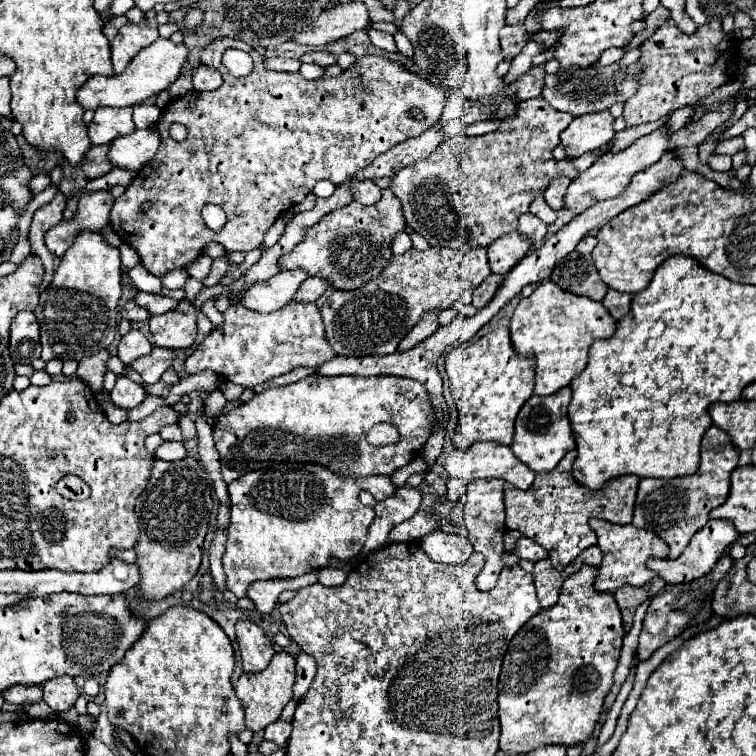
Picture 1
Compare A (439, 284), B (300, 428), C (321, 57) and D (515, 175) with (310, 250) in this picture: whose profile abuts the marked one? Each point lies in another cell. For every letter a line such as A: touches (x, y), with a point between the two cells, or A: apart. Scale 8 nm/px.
A: touches (369, 280)
B: apart
C: apart
D: touches (401, 204)

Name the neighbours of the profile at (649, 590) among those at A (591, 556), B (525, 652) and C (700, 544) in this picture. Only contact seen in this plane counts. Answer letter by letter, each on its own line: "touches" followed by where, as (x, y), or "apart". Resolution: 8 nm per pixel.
A: apart
B: touches (618, 608)
C: touches (662, 578)

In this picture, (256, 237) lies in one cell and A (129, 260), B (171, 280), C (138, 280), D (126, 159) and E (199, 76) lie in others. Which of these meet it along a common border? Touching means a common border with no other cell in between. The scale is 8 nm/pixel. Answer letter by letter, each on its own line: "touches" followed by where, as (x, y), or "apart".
A: touches (134, 250)
B: touches (172, 270)
C: touches (148, 271)
D: touches (156, 151)
E: touches (220, 74)

